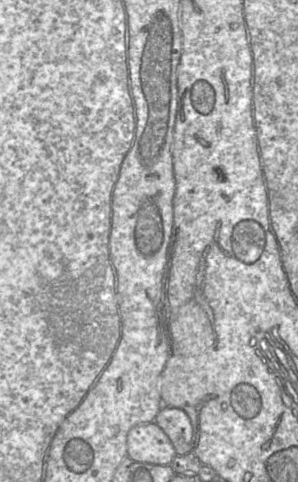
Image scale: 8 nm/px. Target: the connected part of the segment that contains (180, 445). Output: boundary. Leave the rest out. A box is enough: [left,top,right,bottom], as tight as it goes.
[154,406,194,454]

